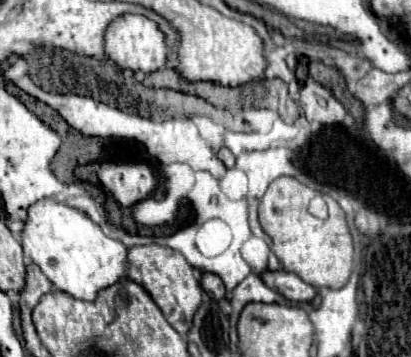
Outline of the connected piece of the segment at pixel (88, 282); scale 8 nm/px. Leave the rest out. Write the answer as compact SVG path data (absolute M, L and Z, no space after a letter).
M41 199L29 205L27 221L21 229L23 253L33 259L55 289L67 291L77 299L95 299L95 295L115 281L125 277L123 263L127 261L127 247L113 237L107 237L91 217L71 205Z

